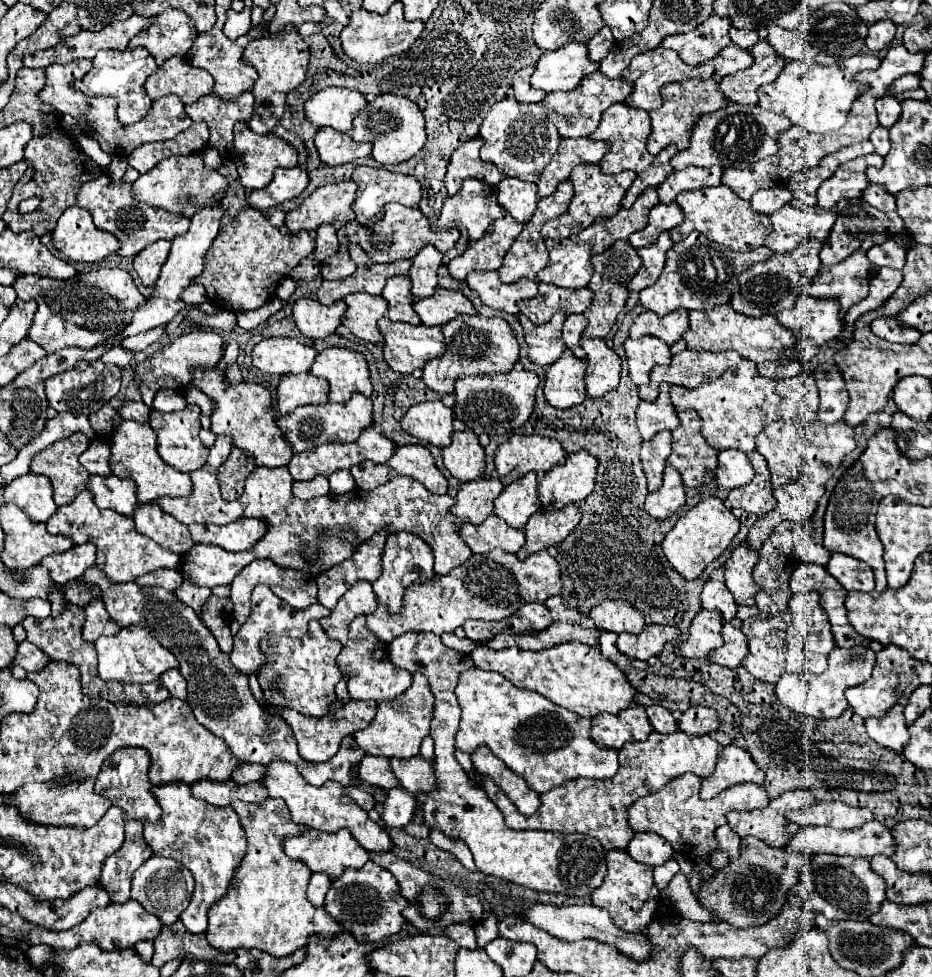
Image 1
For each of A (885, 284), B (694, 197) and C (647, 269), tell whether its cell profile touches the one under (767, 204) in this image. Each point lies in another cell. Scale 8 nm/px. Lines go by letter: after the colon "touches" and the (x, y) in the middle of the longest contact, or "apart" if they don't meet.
A: apart
B: touches (755, 211)
C: apart

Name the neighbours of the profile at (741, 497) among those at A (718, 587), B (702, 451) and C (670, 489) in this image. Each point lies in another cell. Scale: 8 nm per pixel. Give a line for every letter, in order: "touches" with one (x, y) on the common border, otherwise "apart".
A: apart
B: apart
C: apart

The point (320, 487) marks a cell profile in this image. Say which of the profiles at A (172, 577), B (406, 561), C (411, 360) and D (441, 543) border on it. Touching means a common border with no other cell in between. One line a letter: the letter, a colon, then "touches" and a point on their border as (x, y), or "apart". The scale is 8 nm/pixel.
A: apart
B: apart
C: apart
D: touches (305, 499)

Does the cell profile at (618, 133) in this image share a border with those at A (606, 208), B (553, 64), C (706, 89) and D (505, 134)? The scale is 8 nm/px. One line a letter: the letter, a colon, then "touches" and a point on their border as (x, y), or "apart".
A: touches (617, 173)
B: apart
C: touches (648, 136)
D: apart

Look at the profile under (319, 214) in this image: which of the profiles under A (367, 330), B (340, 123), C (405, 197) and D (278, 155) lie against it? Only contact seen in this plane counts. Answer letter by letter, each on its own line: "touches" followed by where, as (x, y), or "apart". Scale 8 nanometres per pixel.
A: apart
B: apart
C: touches (354, 198)
D: apart

